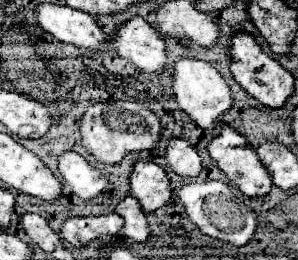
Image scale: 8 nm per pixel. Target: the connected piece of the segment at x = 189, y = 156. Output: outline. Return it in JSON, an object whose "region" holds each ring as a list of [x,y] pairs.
{"region":[[[170,138],[164,150],[164,158],[168,168],[184,178],[194,178],[202,170],[200,156],[184,138]]]}

